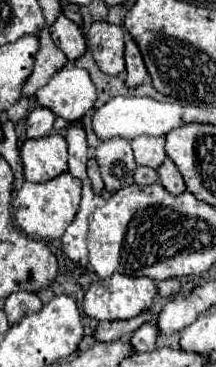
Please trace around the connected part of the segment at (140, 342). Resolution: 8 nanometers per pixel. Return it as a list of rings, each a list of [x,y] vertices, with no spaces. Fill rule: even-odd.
[[[144,323],[140,325],[132,337],[130,337],[130,345],[136,349],[136,351],[154,351],[156,349],[156,337],[158,337],[158,329],[154,323]]]

